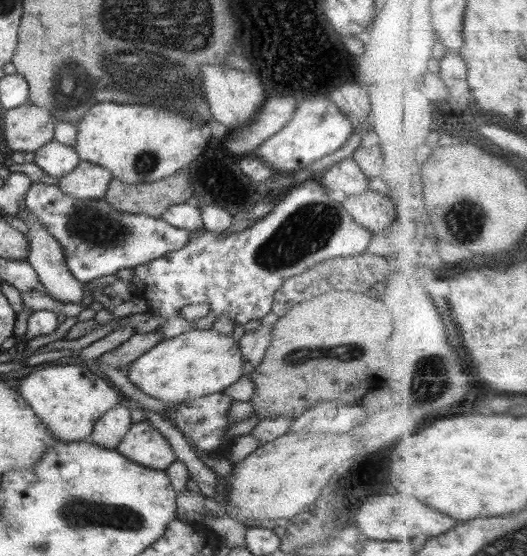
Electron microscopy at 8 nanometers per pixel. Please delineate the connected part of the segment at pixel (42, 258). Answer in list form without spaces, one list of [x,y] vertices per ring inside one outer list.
[[[26,208],[19,210],[16,214],[24,224],[28,227],[28,234],[30,234],[30,253],[26,260],[32,265],[32,268],[36,271],[38,279],[42,285],[44,285],[45,291],[48,296],[51,296],[55,300],[68,303],[85,303],[88,304],[88,300],[84,297],[83,284],[72,276],[72,272],[68,270],[64,252],[58,240],[54,236],[50,235],[50,231],[42,225],[42,221],[38,221],[36,215],[32,215]]]

